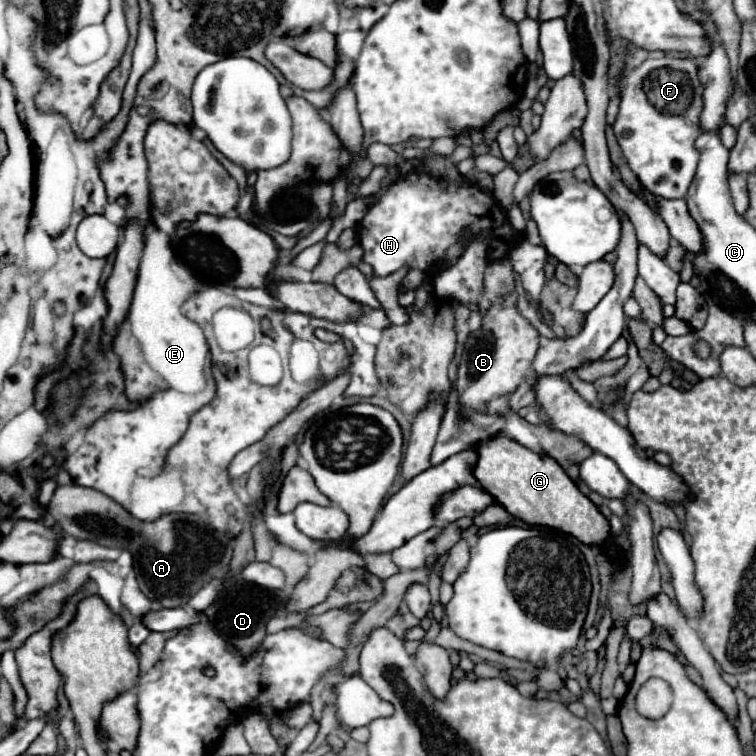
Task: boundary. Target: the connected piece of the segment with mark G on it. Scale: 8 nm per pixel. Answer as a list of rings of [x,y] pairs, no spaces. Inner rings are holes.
[[[494,436],[486,442],[476,444],[478,464],[474,476],[484,490],[488,490],[498,504],[502,504],[512,516],[524,520],[530,526],[548,526],[564,534],[578,538],[582,544],[602,546],[612,538],[610,524],[586,498],[578,486],[570,480],[562,466],[550,456],[540,456],[530,448],[502,436]]]

